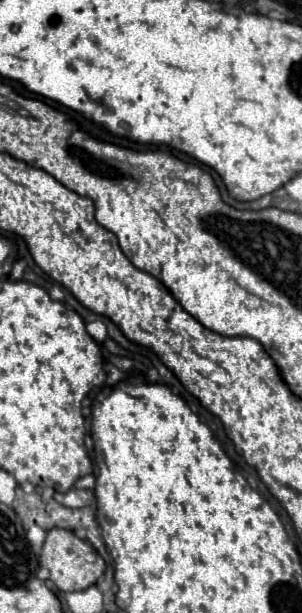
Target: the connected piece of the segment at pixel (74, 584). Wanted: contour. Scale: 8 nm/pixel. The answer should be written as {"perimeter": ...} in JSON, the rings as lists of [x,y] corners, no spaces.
{"perimeter":[[[54,528],[48,531],[48,537],[44,541],[44,549],[40,553],[39,564],[48,569],[50,581],[64,593],[82,591],[90,585],[94,585],[106,569],[105,561],[88,541],[76,537],[72,531],[62,528]]]}

